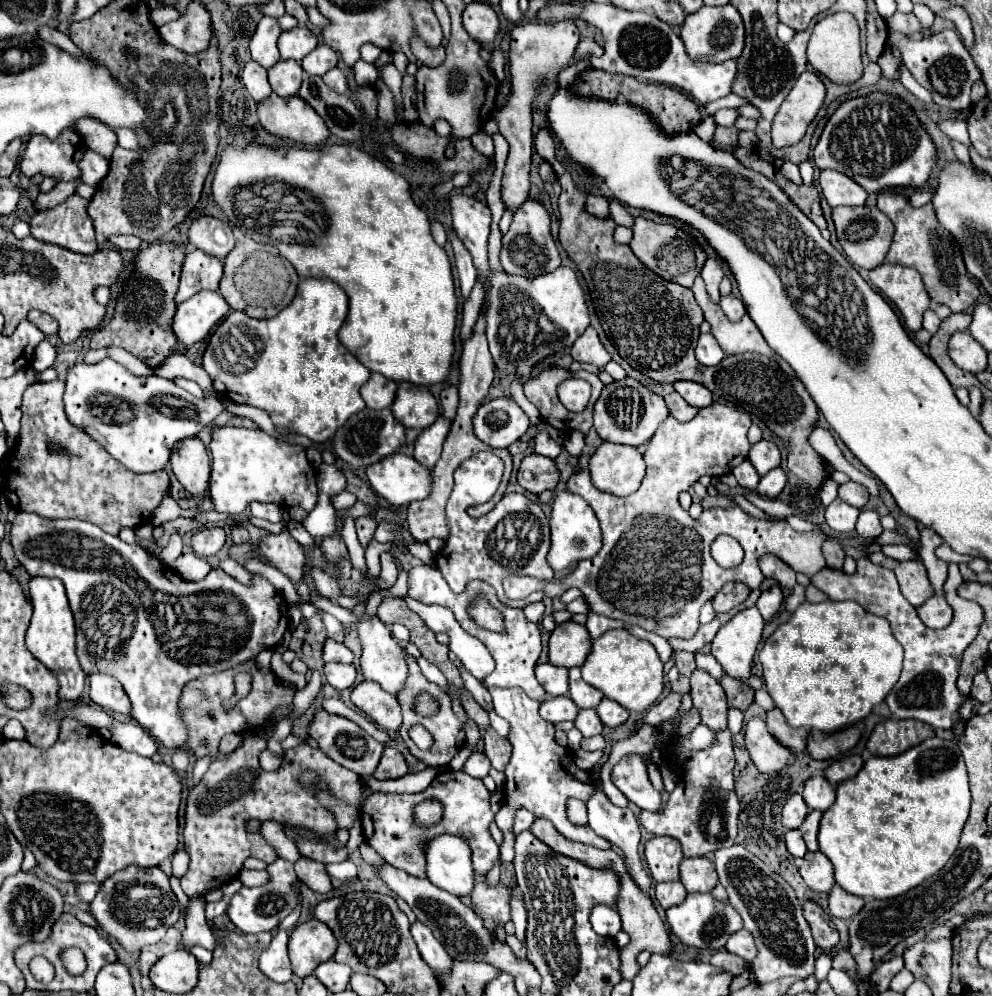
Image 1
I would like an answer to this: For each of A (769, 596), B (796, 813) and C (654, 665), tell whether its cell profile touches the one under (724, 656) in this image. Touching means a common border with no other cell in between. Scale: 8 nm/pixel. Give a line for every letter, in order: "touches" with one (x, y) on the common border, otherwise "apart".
A: touches (759, 613)
B: apart
C: apart

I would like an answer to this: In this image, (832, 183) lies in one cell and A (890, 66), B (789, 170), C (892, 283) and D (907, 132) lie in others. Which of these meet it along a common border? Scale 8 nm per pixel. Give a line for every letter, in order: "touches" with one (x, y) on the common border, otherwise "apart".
A: apart
B: apart
C: apart
D: touches (848, 176)

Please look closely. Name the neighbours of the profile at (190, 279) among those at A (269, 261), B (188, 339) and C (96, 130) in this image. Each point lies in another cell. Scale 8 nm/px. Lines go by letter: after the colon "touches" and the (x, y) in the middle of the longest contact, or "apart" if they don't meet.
A: touches (221, 276)
B: touches (196, 293)
C: apart

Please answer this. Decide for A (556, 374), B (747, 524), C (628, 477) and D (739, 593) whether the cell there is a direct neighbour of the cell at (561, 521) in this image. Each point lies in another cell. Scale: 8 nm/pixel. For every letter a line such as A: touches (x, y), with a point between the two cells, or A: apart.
A: apart
B: touches (595, 517)
C: apart
D: apart

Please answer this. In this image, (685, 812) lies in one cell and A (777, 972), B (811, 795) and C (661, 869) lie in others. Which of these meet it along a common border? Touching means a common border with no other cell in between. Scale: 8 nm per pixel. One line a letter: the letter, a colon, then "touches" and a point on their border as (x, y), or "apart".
A: touches (724, 847)
B: apart
C: touches (675, 839)

